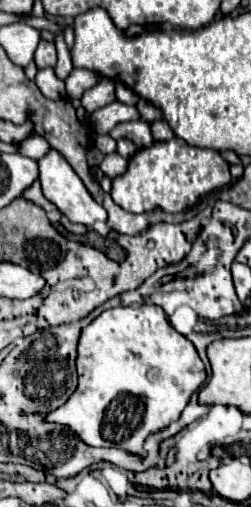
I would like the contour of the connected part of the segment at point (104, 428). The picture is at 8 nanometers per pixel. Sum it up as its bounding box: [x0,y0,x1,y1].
[46,306,206,458]

